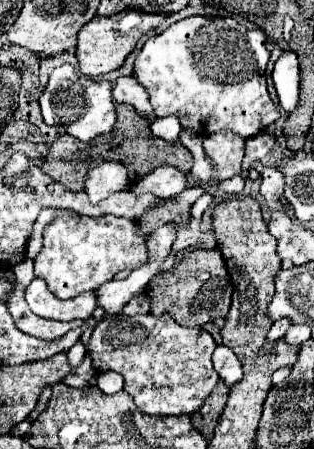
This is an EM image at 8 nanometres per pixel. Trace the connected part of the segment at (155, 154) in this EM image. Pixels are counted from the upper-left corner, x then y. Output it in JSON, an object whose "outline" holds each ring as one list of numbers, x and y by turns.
{"outline":[[117,104,115,108,117,108,117,124,111,134,97,136,89,142,79,142,77,138,73,138,69,134,61,134,51,144,51,150,49,150,41,170,45,170,53,180,61,182,69,190,83,190,83,182,85,182,85,174,87,174,89,166,97,164,97,162,105,162,105,160,117,160,117,162,125,164,129,170,131,182,145,178,149,174,149,170,153,170,157,166,175,166,177,170,181,170,185,174,191,170,193,156,191,156,191,152,187,152,187,148,183,144,179,144,179,142,165,144,165,140,153,138,149,132,147,120,143,116,139,116,133,106]]}

